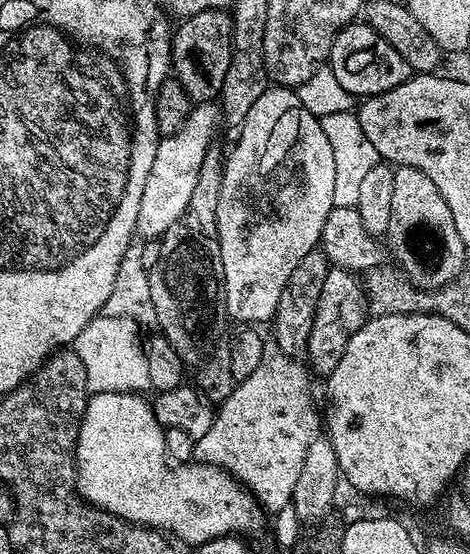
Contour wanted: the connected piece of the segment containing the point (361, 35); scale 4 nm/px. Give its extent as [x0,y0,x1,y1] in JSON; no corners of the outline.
[330,20,410,96]

